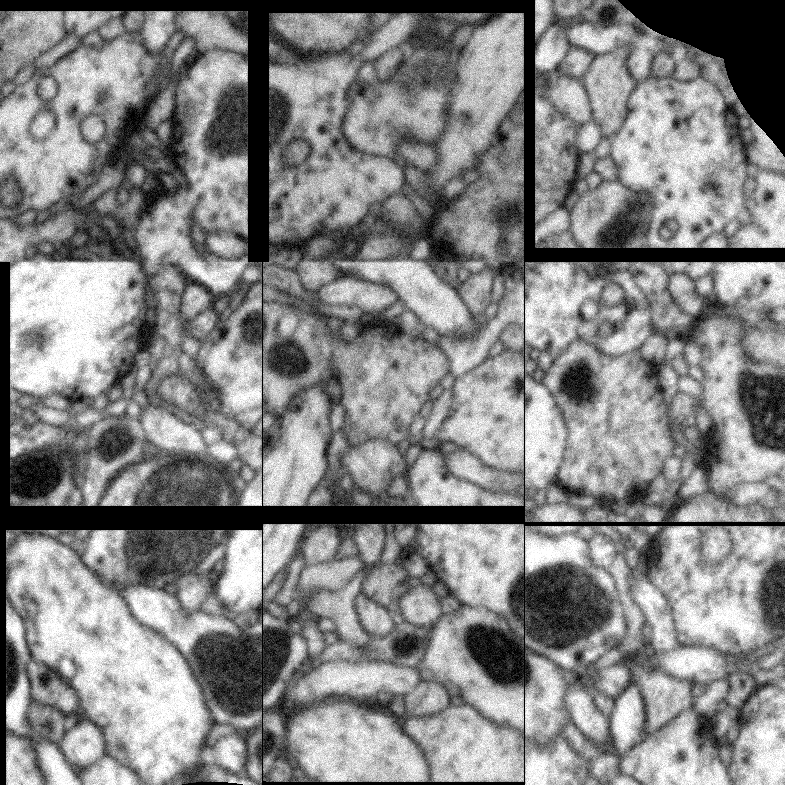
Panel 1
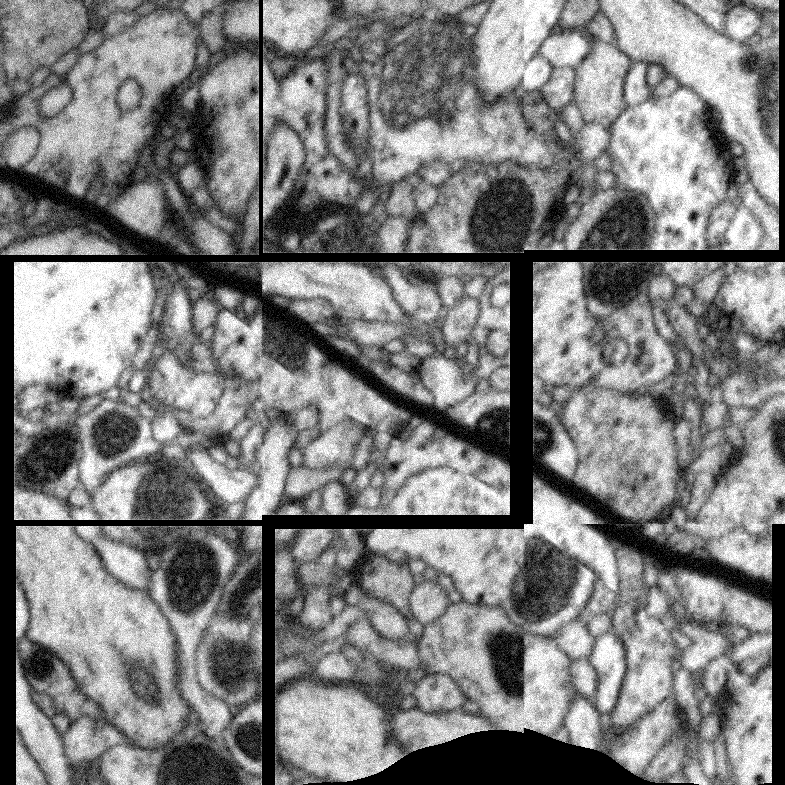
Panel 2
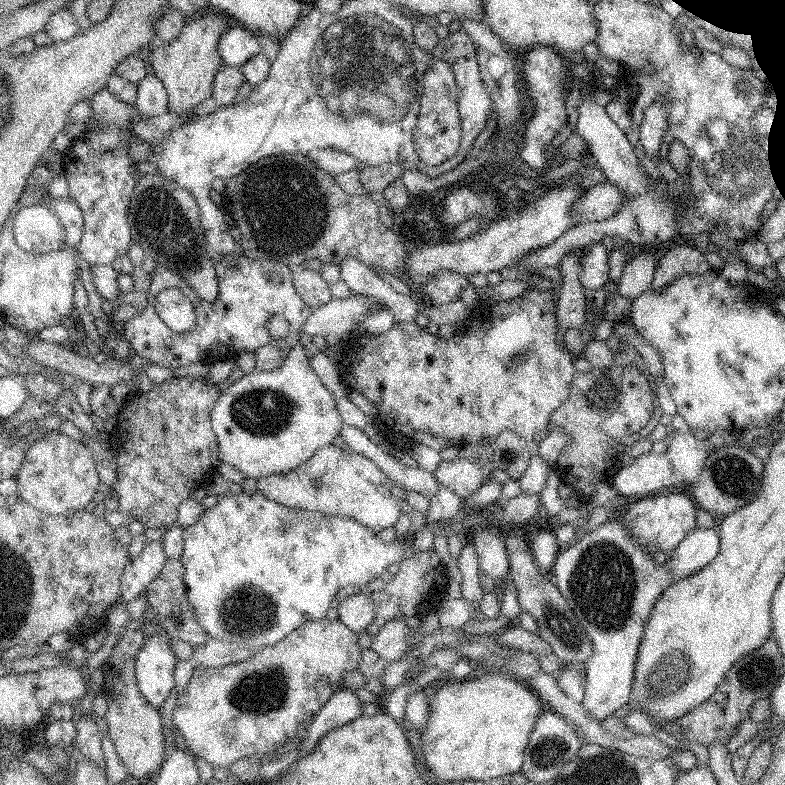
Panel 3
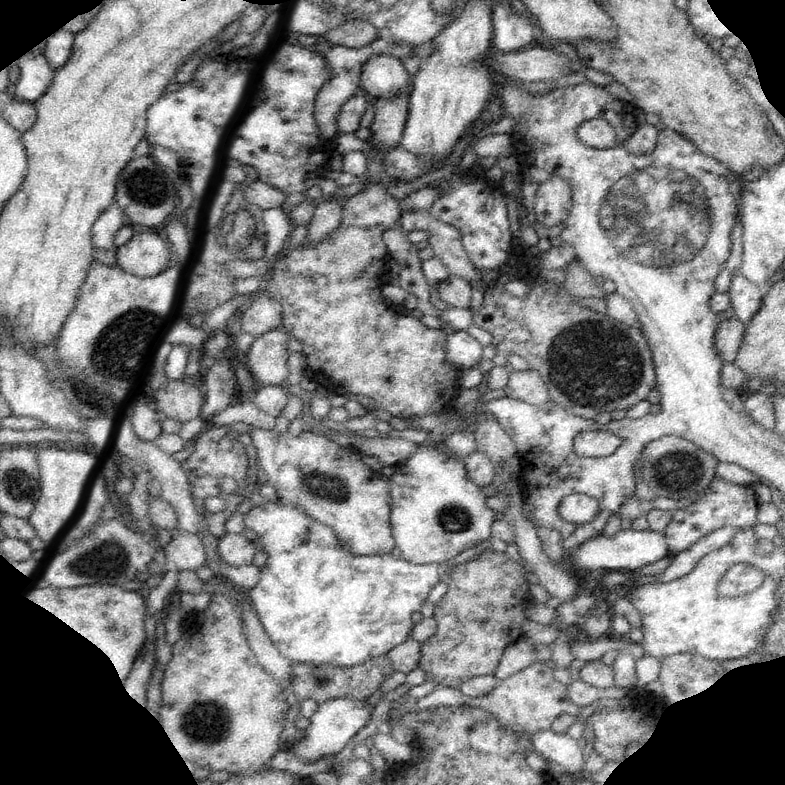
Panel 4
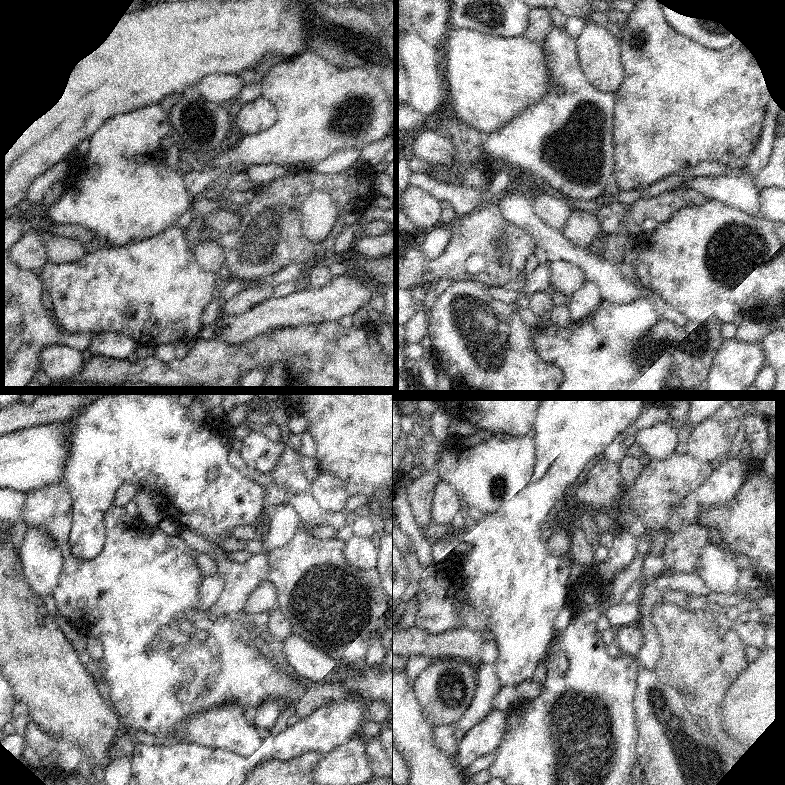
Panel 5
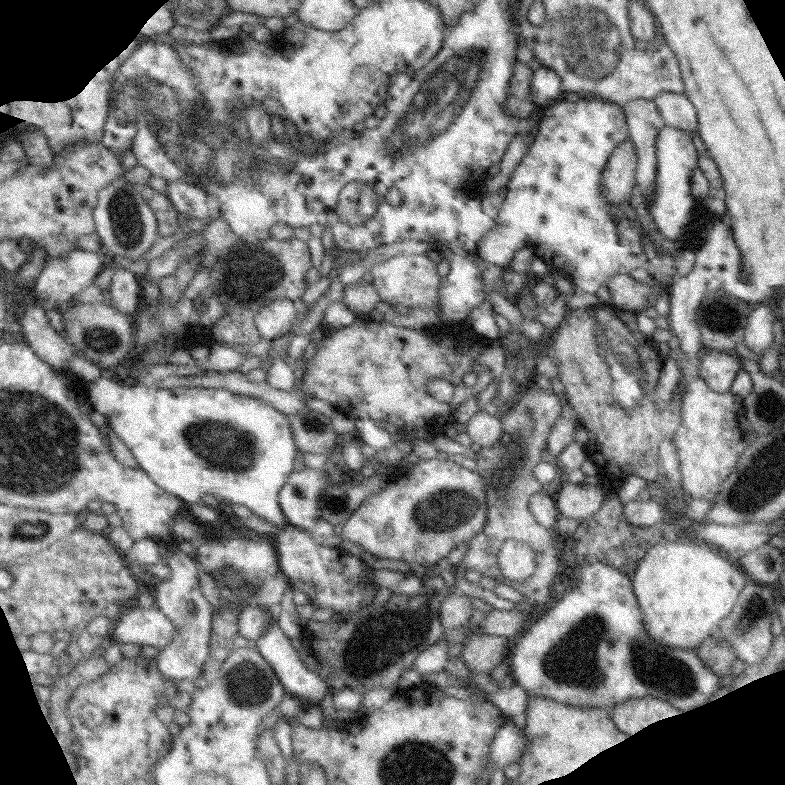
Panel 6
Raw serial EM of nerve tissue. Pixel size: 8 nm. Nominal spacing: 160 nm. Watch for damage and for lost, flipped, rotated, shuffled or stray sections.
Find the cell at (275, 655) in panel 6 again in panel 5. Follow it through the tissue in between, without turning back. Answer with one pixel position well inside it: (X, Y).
(734, 365)

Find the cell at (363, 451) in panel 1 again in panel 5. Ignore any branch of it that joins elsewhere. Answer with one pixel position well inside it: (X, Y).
(346, 295)

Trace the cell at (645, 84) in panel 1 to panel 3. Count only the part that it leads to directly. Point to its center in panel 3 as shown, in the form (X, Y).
(102, 177)

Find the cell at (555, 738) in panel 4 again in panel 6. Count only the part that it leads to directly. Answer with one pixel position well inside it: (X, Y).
(150, 627)

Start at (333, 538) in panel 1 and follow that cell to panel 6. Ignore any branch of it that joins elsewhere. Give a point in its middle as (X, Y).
(581, 500)

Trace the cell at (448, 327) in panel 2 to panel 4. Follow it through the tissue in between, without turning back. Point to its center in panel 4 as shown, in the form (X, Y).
(525, 385)

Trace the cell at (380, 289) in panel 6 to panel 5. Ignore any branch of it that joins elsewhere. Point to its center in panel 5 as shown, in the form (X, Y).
(261, 453)

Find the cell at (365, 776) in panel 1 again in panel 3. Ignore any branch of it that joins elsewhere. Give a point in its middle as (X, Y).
(478, 730)

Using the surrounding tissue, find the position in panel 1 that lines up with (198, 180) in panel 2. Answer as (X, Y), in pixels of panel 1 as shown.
(184, 174)

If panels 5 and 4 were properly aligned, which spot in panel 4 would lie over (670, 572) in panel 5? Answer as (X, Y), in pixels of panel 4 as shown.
(547, 681)

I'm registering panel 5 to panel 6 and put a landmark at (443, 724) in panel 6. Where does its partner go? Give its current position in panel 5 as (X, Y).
(681, 252)

